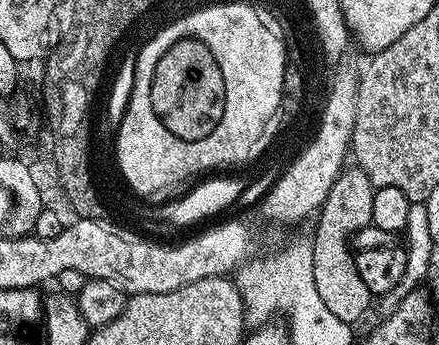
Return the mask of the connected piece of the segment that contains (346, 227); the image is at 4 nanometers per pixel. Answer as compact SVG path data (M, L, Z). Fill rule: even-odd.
M347 165L336 177L332 189L328 189L328 197L319 209L312 234L312 277L316 281L316 293L324 301L324 306L340 317L340 321L351 325L358 322L370 311L372 296L368 285L356 270L355 252L350 246L350 238L360 229L372 224L372 197L376 188L368 181L368 173L357 165Z

